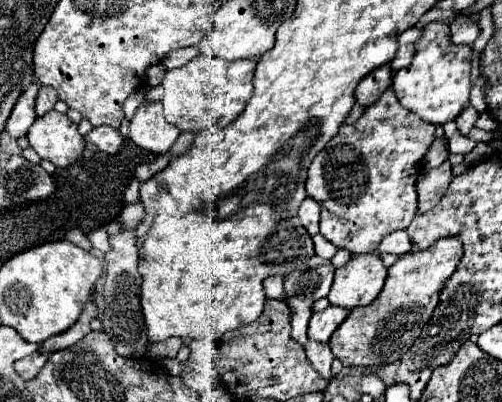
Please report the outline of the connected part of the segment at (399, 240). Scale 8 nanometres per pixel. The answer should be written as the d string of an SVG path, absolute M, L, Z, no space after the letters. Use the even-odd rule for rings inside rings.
M402 229L402 231L394 231L390 235L386 235L378 247L378 255L384 255L384 253L390 253L390 255L404 255L404 253L410 253L410 239L408 239L408 233Z

